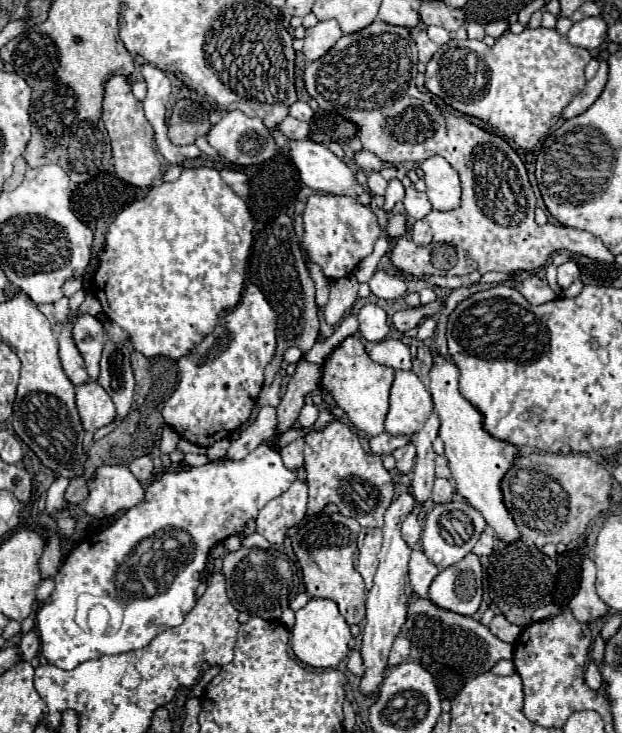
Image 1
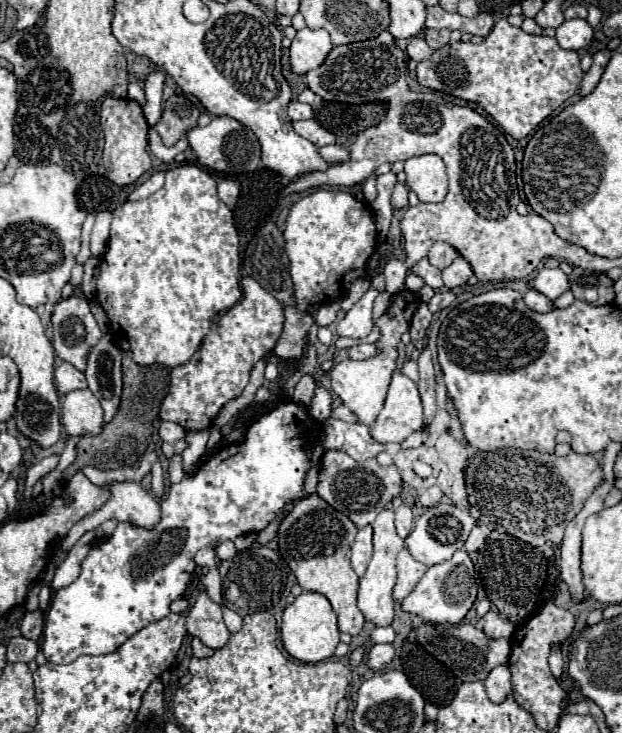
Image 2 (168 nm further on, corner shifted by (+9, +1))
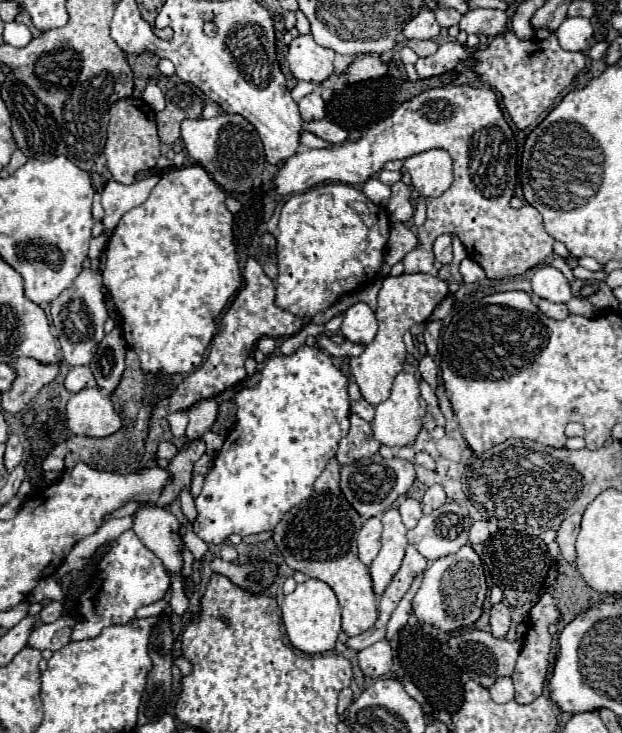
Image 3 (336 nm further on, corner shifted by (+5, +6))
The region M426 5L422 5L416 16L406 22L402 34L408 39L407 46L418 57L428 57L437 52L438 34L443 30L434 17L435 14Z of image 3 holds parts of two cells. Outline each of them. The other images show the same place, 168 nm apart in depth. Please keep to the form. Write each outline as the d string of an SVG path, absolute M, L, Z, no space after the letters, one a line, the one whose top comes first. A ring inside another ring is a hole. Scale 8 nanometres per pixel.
M422 5L417 12L416 16L406 22L406 25L402 29L402 34L407 39L416 40L438 40L438 34L443 34L443 30L438 24L438 21L434 17L435 14L426 5Z
M408 39L407 46L410 47L418 57L428 57L437 52L438 40Z

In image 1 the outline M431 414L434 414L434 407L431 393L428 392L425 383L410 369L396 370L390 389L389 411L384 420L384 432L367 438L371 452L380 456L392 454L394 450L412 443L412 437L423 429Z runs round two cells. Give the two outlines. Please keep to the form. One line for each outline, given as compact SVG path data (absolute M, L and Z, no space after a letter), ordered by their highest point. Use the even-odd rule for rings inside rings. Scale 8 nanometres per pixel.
M410 369L396 370L390 389L384 432L392 436L414 436L423 429L431 414L434 414L434 407L425 383Z
M383 432L367 439L371 452L382 456L384 454L392 454L394 450L412 443L412 437L412 435L392 436L387 432Z

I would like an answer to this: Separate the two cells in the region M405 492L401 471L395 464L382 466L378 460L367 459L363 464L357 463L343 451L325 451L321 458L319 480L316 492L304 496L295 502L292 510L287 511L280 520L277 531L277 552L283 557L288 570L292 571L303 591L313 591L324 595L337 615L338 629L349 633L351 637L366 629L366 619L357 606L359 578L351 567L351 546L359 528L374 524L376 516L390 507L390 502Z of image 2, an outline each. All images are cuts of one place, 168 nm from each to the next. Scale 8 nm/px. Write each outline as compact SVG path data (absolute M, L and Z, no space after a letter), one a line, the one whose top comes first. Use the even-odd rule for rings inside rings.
M325 451L321 458L316 492L340 513L352 520L356 528L374 524L376 516L390 507L390 502L405 492L401 471L395 464L382 466L378 460L357 463L343 451Z
M318 492L304 496L295 502L292 510L287 511L280 520L277 531L277 552L283 557L288 570L292 571L298 581L297 585L303 591L313 591L324 595L332 605L332 610L337 615L338 629L341 633L349 633L351 637L362 633L366 629L366 619L357 606L357 593L359 578L351 567L351 546L359 528L352 523L344 513L338 512L327 501L324 501Z

